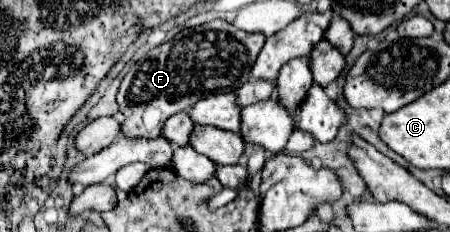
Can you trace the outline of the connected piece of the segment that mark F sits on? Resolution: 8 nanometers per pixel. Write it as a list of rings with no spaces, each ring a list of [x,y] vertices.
[[[213,20],[191,30],[181,30],[173,40],[149,50],[129,68],[117,92],[119,114],[123,114],[121,136],[153,140],[161,134],[161,124],[169,116],[187,110],[189,104],[209,94],[241,88],[263,44],[263,34],[249,34],[225,20]]]

